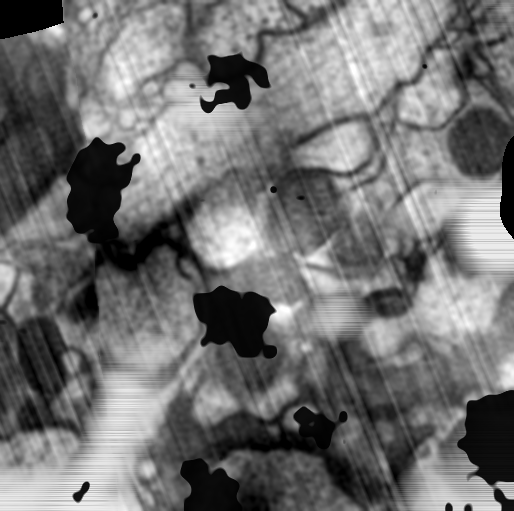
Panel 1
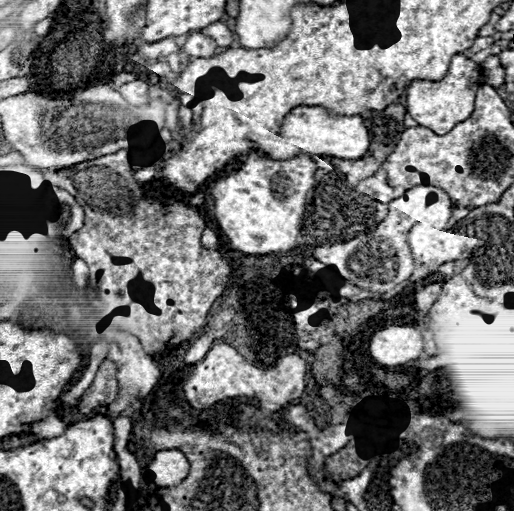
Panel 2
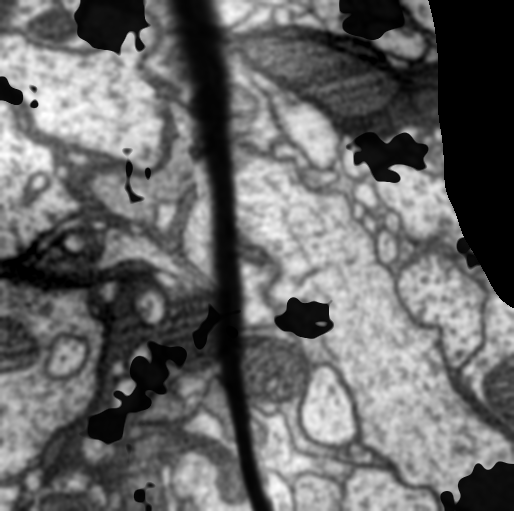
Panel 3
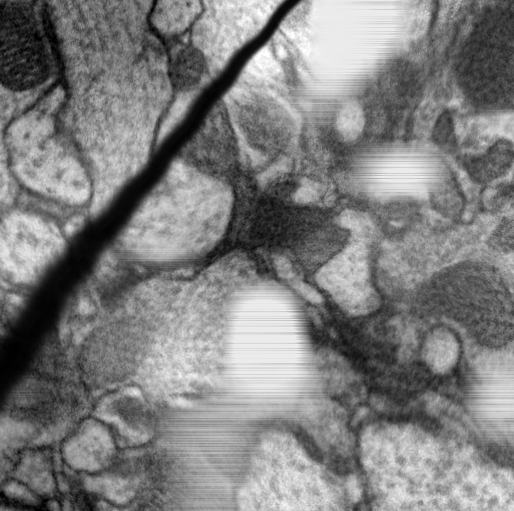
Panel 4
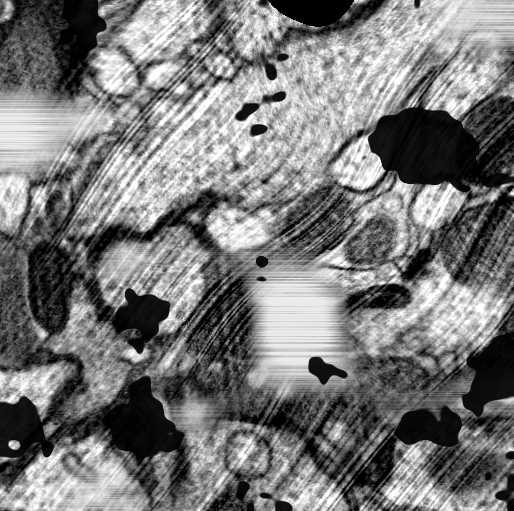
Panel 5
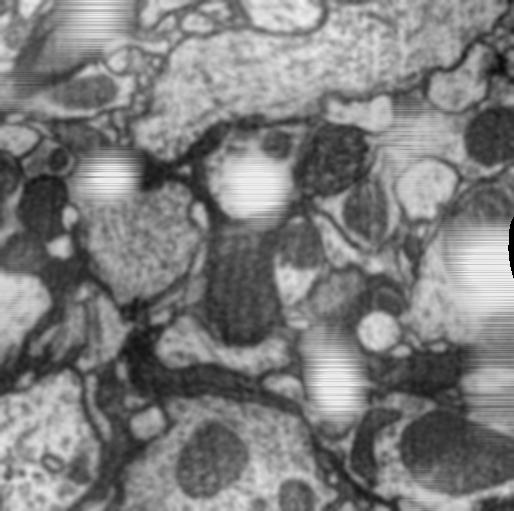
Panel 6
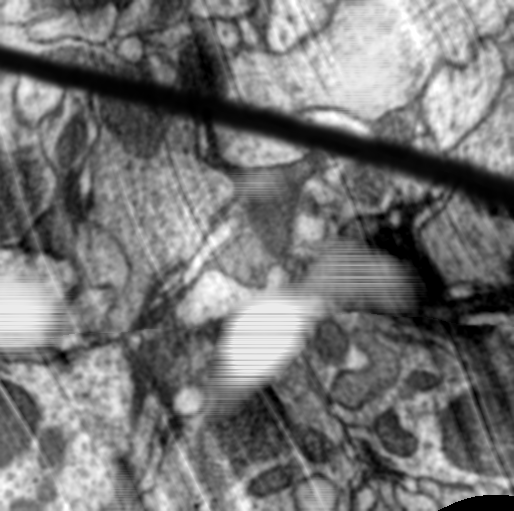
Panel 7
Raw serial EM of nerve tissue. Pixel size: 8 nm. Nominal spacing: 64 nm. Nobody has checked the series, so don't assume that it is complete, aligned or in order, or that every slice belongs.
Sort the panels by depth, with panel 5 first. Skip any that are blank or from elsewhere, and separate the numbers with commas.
5, 3, 1, 6, 2, 4, 7

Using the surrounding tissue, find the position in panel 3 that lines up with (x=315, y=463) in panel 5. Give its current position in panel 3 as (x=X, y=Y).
(x=57, y=431)

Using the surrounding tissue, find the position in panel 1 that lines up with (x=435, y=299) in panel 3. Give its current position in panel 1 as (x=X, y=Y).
(x=232, y=37)

